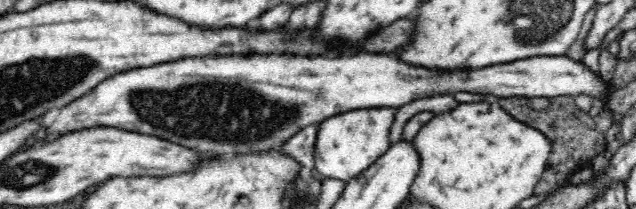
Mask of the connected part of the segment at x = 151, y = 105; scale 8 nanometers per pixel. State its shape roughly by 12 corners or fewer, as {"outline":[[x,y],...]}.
{"outline":[[379,54],[181,58],[102,80],[49,136],[115,126],[215,154],[359,108],[587,95],[583,61],[435,74]]}

